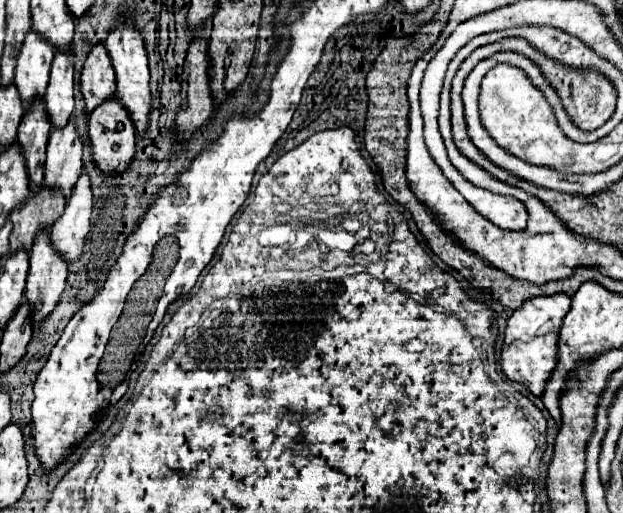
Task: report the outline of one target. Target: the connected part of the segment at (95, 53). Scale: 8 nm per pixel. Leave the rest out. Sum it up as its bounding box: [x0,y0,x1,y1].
[81,43,115,113]

